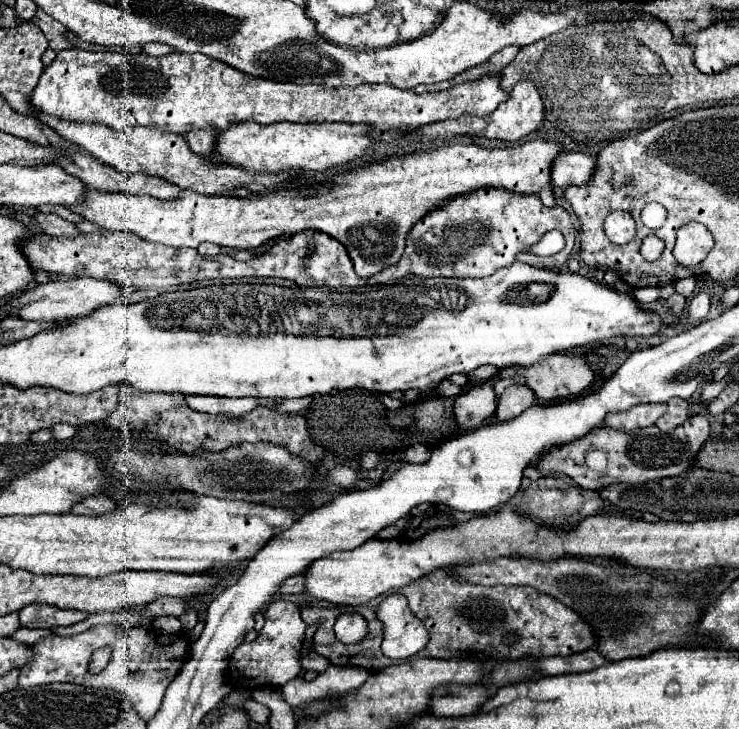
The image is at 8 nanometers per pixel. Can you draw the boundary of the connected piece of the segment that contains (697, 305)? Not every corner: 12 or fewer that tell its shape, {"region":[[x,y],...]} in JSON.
{"region":[[700,291],[690,299],[686,317],[702,321],[710,311],[710,295]]}

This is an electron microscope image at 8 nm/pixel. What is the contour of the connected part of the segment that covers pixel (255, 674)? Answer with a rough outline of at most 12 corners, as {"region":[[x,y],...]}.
{"region":[[274,601],[252,643],[230,659],[236,685],[284,685],[298,677],[306,623]]}

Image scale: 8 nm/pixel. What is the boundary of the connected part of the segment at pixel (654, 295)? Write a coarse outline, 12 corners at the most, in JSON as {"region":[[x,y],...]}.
{"region":[[646,286],[633,290],[634,297],[642,304],[656,301],[659,287]]}

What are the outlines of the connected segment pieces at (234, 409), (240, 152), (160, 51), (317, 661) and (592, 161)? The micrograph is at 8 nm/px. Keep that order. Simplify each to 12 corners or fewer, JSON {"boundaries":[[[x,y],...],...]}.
{"boundaries":[[[188,395],[194,411],[210,415],[246,415],[260,405],[254,397],[228,399]],[[238,123],[216,161],[326,171],[374,141],[366,125]],[[162,43],[144,45],[146,55],[174,53],[174,47]],[[300,651],[304,671],[324,673],[330,665],[316,651]],[[560,155],[554,187],[584,187],[598,155]]]}

